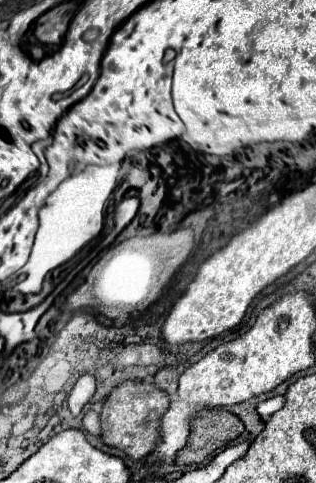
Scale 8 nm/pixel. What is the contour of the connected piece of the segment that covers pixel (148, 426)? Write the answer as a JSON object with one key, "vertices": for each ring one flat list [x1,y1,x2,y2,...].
{"vertices":[[123,381,117,385,103,403,101,411,101,439,105,445,121,449,129,459,145,459,161,437,161,417,169,409,169,395,153,383]]}

